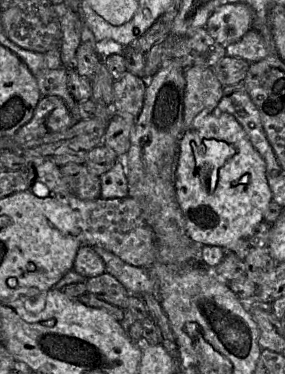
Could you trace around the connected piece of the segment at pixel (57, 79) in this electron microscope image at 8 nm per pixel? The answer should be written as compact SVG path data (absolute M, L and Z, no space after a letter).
M43 69L33 74L36 78L41 96L58 96L67 106L75 121L82 120L79 117L79 110L76 100L68 90L67 69Z

